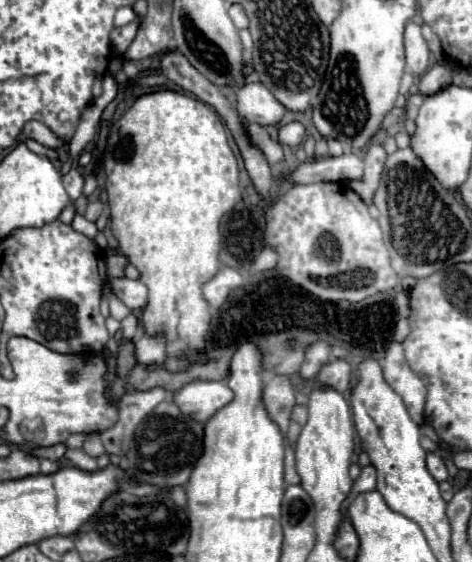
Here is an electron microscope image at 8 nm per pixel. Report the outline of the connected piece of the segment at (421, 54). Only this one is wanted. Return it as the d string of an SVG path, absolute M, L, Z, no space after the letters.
M409 23L405 29L405 53L407 53L407 71L413 75L423 75L429 67L431 51L417 23Z

